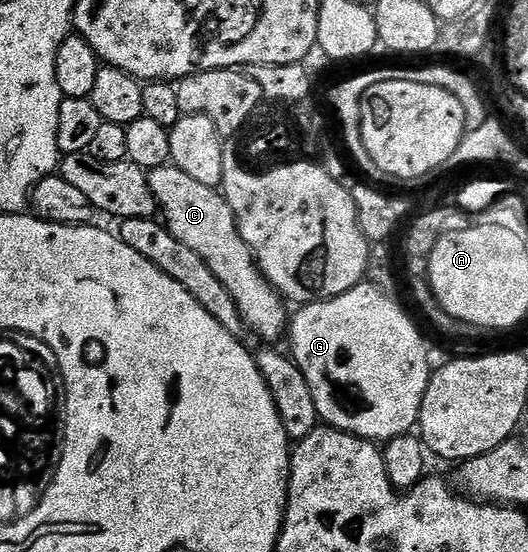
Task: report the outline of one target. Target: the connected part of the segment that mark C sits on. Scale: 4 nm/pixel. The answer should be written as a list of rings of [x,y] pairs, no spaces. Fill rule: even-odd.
[[[172,165],[157,167],[148,172],[151,193],[157,202],[157,210],[169,232],[187,249],[195,249],[207,269],[223,281],[227,293],[235,301],[246,328],[254,331],[261,339],[277,339],[286,334],[286,300],[277,294],[273,284],[265,279],[265,274],[257,267],[251,249],[237,232],[237,222],[231,205],[224,194],[216,187],[202,185],[201,182],[187,177],[183,169]]]

